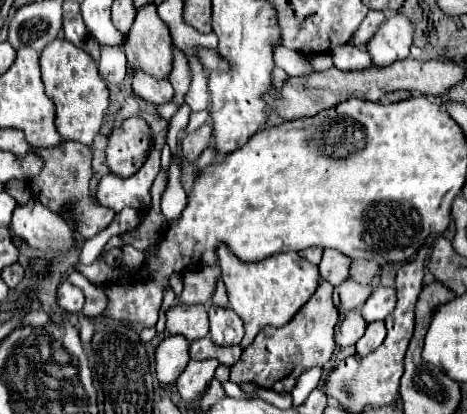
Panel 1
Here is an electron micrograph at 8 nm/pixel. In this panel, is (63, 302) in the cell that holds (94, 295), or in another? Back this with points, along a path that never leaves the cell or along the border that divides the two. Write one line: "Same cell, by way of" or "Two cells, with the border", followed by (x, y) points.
Two cells, with the border (67, 280), (70, 283), (72, 283), (72, 285), (79, 287), (82, 290), (82, 293), (84, 293), (85, 303), (79, 314)

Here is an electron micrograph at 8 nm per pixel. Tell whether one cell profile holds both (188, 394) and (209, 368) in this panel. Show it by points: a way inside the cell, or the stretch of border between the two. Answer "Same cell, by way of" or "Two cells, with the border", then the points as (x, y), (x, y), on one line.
Same cell, by way of (198, 381)

